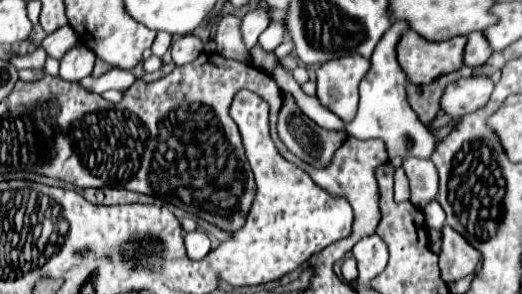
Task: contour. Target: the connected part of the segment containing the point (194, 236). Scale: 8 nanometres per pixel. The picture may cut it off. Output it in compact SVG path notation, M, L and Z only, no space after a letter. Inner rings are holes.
M202 231L186 233L184 235L184 243L186 243L188 257L194 259L194 261L200 261L200 259L204 259L210 253L210 239Z

